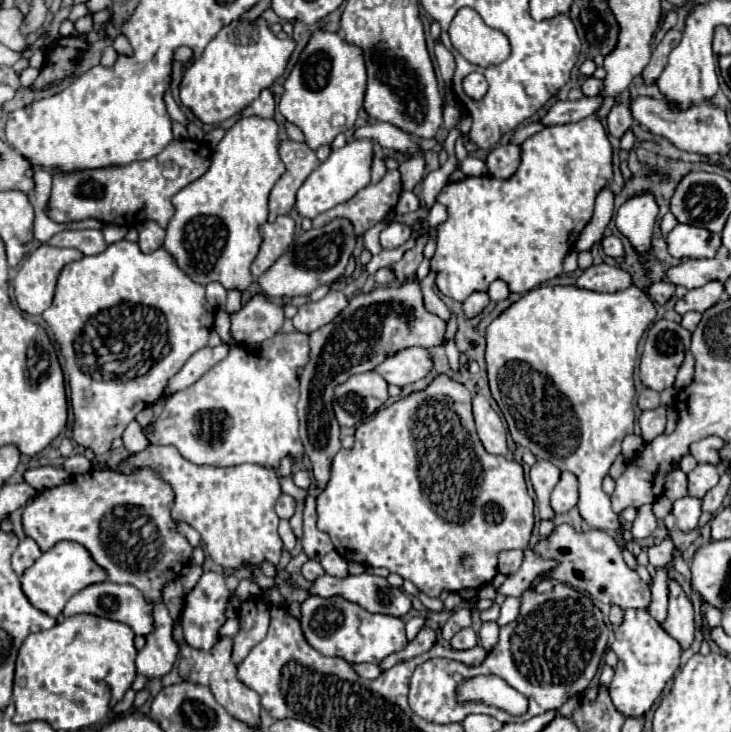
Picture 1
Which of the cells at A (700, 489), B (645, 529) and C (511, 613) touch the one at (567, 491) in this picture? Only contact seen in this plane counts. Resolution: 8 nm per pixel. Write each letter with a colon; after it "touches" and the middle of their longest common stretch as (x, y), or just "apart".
A: apart
B: apart
C: apart

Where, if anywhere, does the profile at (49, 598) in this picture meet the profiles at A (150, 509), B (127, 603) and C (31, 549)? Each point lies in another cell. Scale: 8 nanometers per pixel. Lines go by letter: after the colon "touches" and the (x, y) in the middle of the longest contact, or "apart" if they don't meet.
A: touches (86, 550)
B: touches (81, 590)
C: touches (32, 564)

